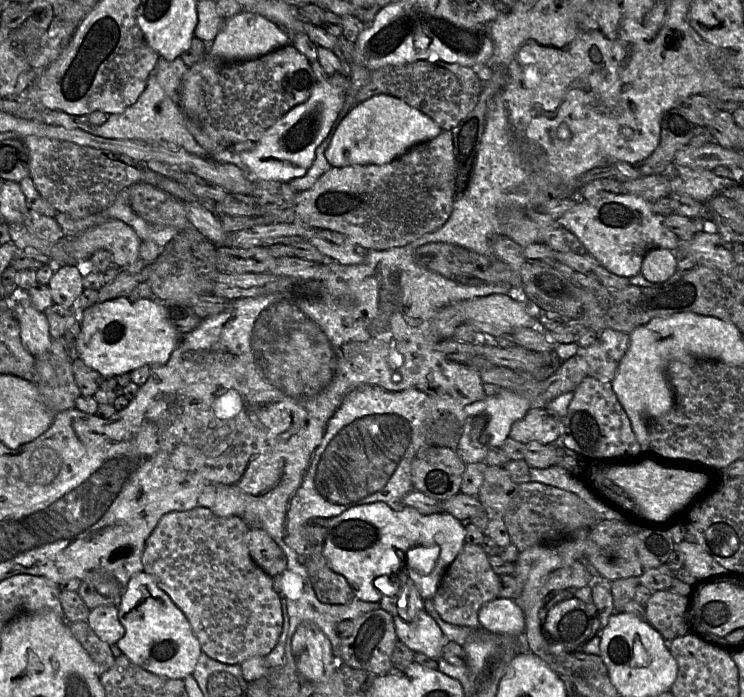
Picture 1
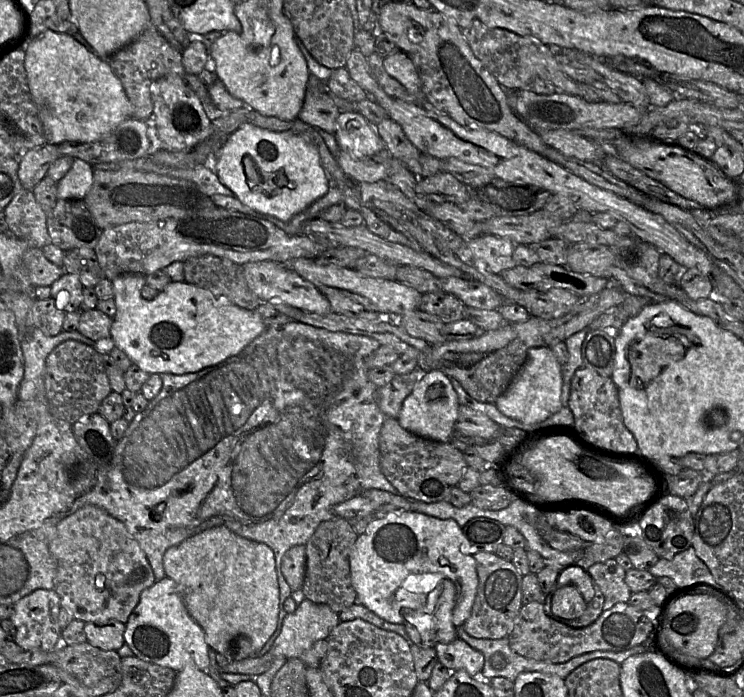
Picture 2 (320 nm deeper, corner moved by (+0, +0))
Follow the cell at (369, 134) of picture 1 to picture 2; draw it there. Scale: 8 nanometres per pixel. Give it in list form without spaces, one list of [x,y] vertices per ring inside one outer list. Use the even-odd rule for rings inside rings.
[[[358,111],[339,112],[334,137],[339,148],[355,159],[377,156],[386,149],[375,126]]]

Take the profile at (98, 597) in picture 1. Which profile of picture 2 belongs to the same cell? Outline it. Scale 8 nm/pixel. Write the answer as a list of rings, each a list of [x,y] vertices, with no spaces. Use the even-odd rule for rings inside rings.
[[[94,505],[83,506],[58,523],[49,551],[57,565],[53,590],[60,598],[61,607],[68,610],[74,619],[85,623],[110,619],[127,623],[142,591],[156,581],[144,551],[125,525]]]

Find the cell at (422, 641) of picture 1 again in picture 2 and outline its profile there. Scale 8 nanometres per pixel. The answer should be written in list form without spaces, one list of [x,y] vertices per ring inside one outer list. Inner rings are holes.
[[[457,638],[450,643],[438,643],[434,649],[438,661],[450,670],[465,671],[473,677],[480,678],[484,656],[464,640]]]

